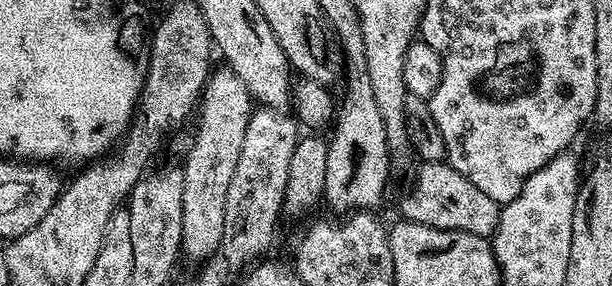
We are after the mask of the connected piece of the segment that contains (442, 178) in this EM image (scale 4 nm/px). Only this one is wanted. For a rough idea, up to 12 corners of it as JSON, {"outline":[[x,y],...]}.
{"outline":[[422,161],[405,220],[493,234],[499,202],[446,161]]}

